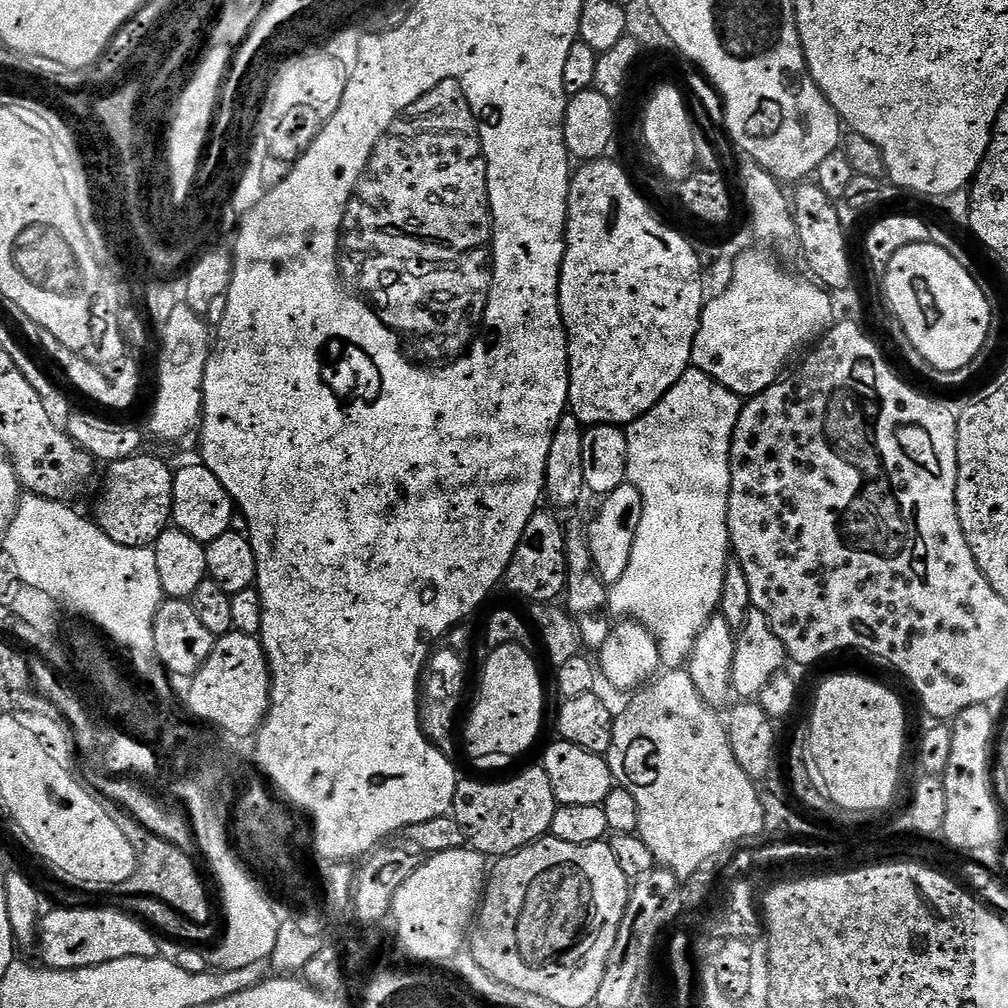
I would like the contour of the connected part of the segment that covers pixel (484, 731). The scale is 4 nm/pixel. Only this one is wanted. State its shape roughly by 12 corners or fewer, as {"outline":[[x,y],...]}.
{"outline":[[499,643],[462,728],[472,756],[520,756],[539,738],[533,653]]}

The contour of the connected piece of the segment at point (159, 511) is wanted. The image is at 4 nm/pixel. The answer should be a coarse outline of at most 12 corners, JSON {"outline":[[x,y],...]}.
{"outline":[[111,461],[95,523],[153,547],[172,520],[173,469]]}

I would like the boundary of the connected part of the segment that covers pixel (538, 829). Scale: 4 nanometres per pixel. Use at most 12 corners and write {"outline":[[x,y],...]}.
{"outline":[[536,766],[497,784],[461,779],[451,815],[503,858],[549,835],[557,807]]}

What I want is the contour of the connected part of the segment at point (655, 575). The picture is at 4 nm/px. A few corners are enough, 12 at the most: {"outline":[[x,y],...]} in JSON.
{"outline":[[689,366],[627,425],[642,518],[609,613],[671,670],[730,567],[741,397]]}

